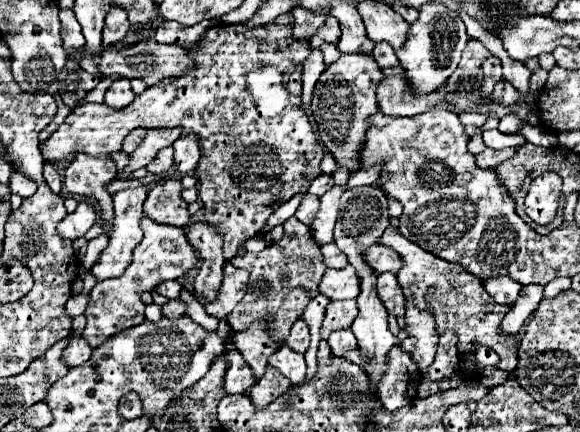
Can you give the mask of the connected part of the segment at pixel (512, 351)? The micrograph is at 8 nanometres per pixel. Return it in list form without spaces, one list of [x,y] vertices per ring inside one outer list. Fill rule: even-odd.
[[[388,224],[378,244],[392,248],[402,258],[402,268],[398,272],[398,284],[404,290],[404,296],[416,300],[416,306],[420,310],[428,310],[436,316],[436,330],[442,334],[444,330],[452,330],[458,334],[458,350],[476,350],[478,346],[488,346],[500,356],[500,368],[506,372],[514,372],[518,360],[516,360],[516,336],[502,336],[500,334],[500,322],[508,314],[508,306],[496,304],[488,292],[484,292],[484,286],[480,286],[480,280],[472,274],[468,274],[458,264],[446,262],[414,242],[406,240],[396,226]]]

